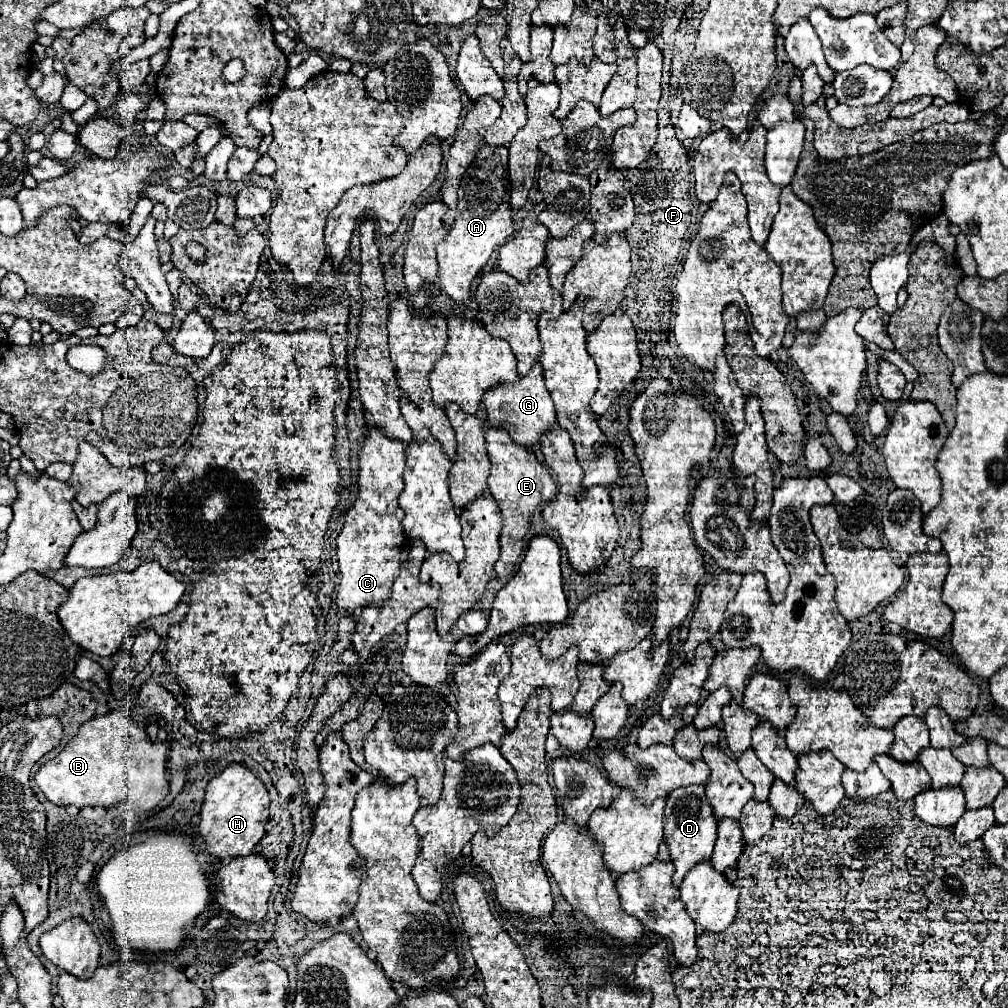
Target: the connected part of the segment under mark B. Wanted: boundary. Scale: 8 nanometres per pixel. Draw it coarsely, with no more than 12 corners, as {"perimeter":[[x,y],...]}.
{"perimeter":[[175,697],[93,717],[35,775],[55,805],[167,797]]}

